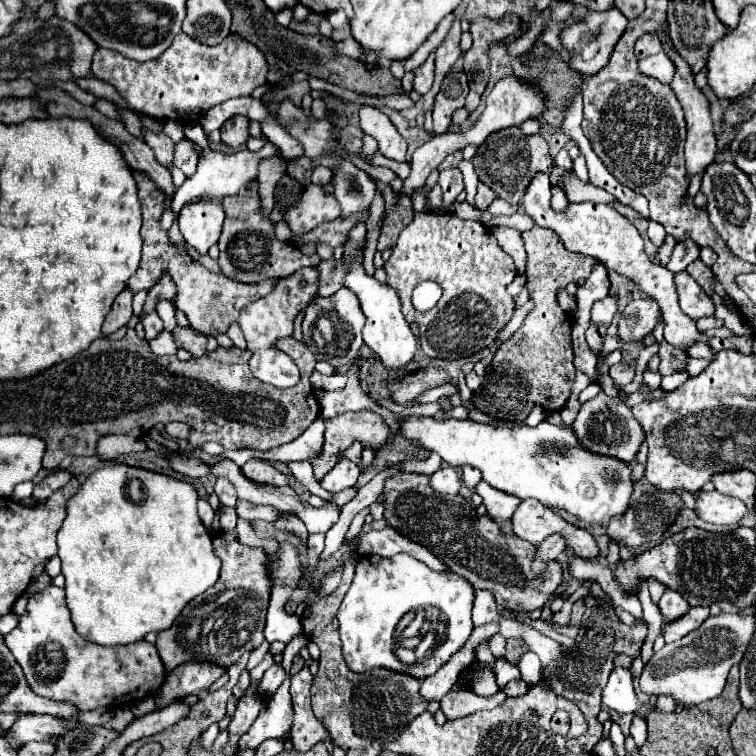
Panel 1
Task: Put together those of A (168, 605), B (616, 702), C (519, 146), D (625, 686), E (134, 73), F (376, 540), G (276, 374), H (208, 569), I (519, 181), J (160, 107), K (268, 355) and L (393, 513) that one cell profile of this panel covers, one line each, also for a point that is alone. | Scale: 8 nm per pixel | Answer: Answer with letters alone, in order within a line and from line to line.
A H
B D
C I
E J
F
G K
L

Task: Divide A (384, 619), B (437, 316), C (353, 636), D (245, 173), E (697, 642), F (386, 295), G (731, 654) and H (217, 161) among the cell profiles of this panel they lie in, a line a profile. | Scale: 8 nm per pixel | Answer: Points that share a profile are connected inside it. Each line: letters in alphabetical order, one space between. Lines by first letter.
A C
B
D H
E G
F

